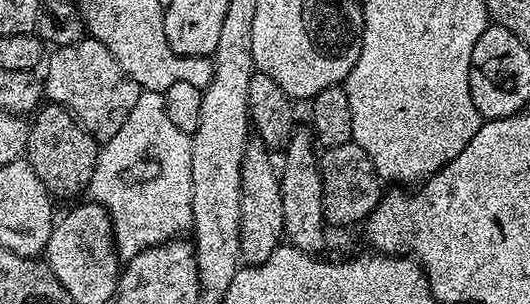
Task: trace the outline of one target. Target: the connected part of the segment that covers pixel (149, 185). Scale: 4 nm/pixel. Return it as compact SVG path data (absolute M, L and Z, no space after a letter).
M139 94L133 109L129 109L129 117L125 117L125 125L121 125L121 129L117 129L117 133L113 133L113 137L100 146L99 156L97 157L97 169L93 173L93 181L89 181L86 194L89 196L90 202L100 203L109 213L111 227L115 230L115 250L118 251L120 260L123 261L137 257L137 253L141 253L150 247L155 247L158 243L165 243L169 239L182 236L186 232L183 230L188 230L191 227L191 218L193 217L193 209L191 208L191 202L193 201L191 136L185 134L181 129L177 129L177 125L173 125L173 121L169 121L169 113L165 113L165 101L158 94Z

